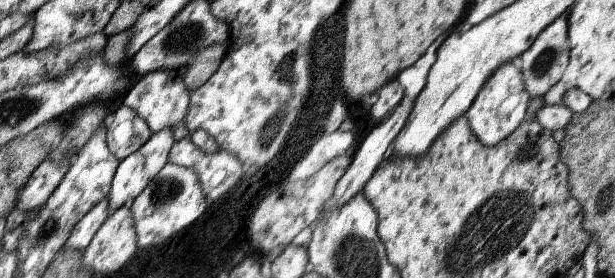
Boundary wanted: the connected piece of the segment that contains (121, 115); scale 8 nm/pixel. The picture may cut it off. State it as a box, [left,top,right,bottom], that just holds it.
[107,103,152,161]

